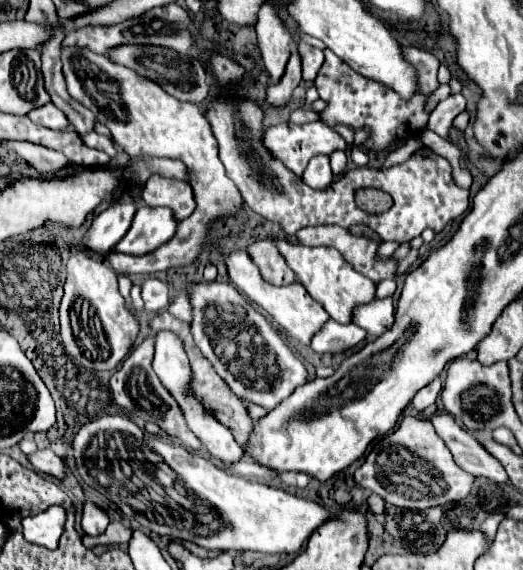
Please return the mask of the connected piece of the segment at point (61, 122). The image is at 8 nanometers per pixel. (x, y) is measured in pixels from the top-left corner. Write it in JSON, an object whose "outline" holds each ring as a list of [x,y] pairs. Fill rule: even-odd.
{"outline":[[[45,104],[45,106],[39,106],[39,108],[33,108],[27,118],[39,126],[47,126],[47,128],[53,128],[53,130],[61,130],[65,128],[69,122],[65,118],[65,114],[55,108],[53,104]]]}

